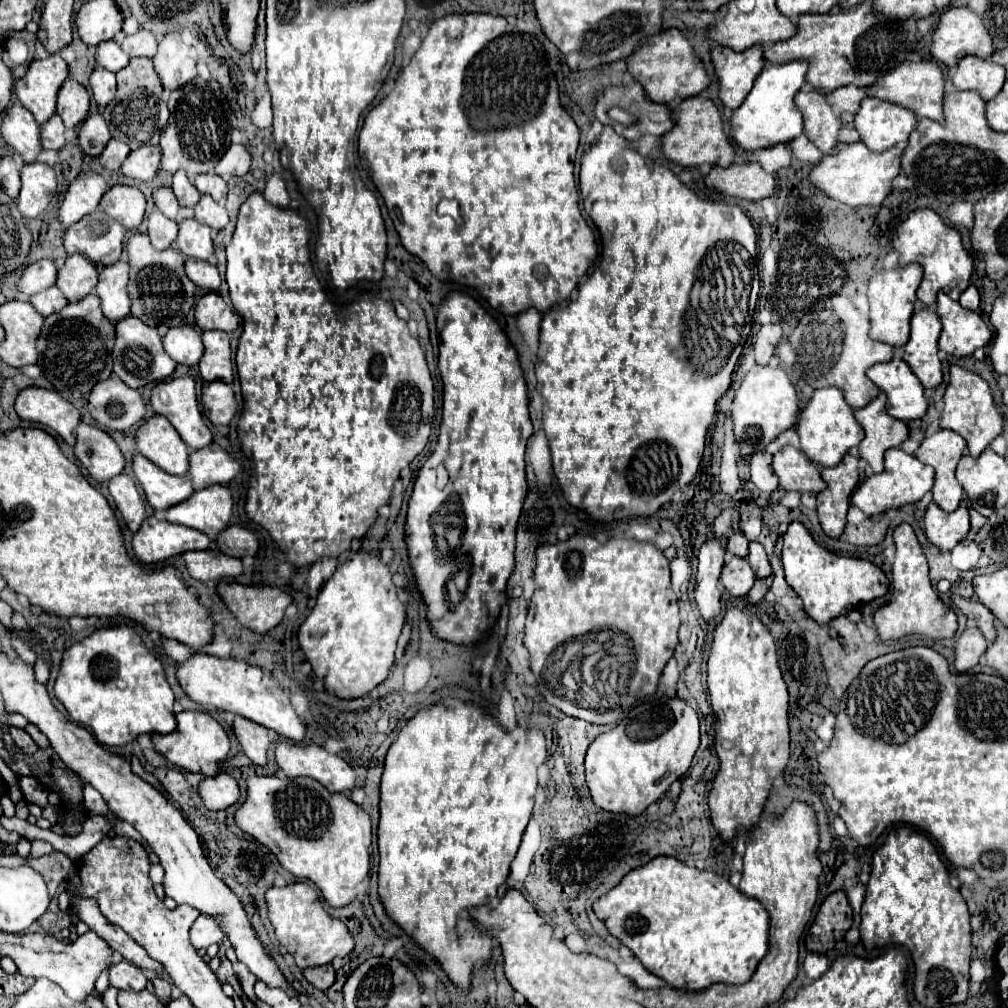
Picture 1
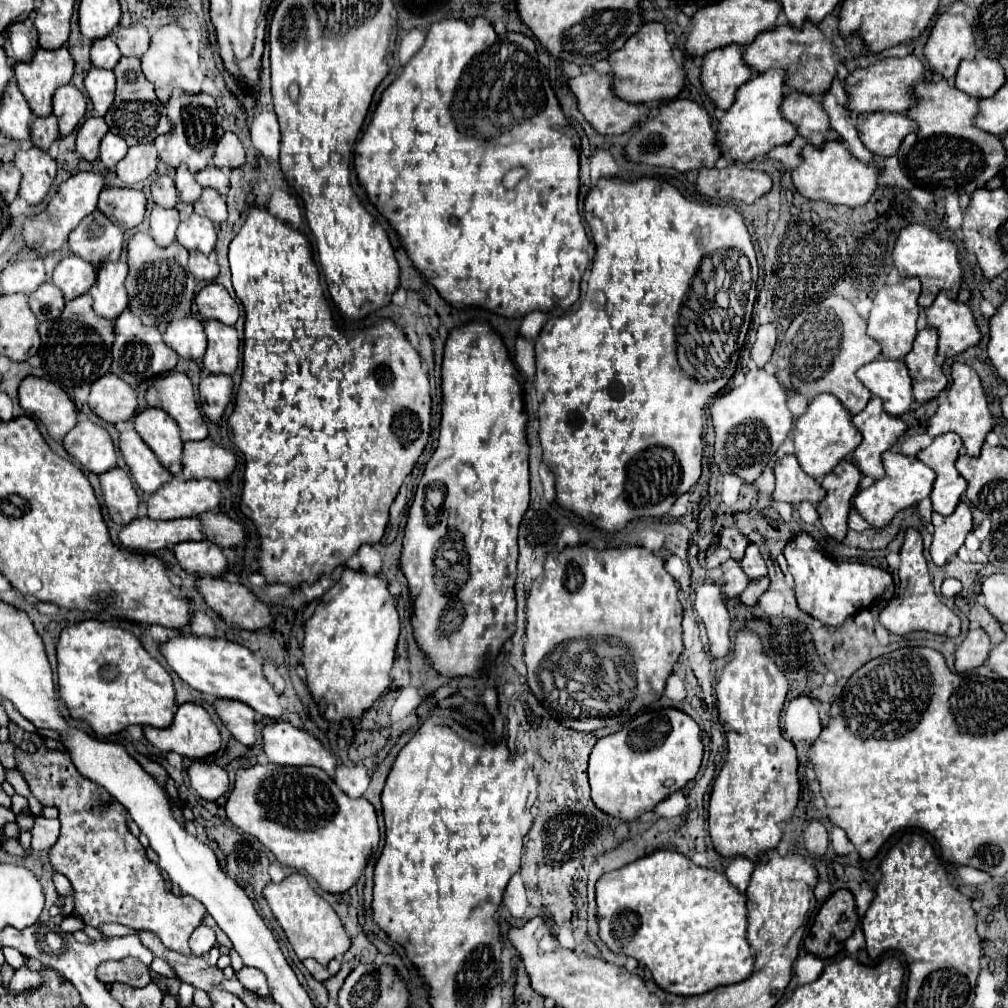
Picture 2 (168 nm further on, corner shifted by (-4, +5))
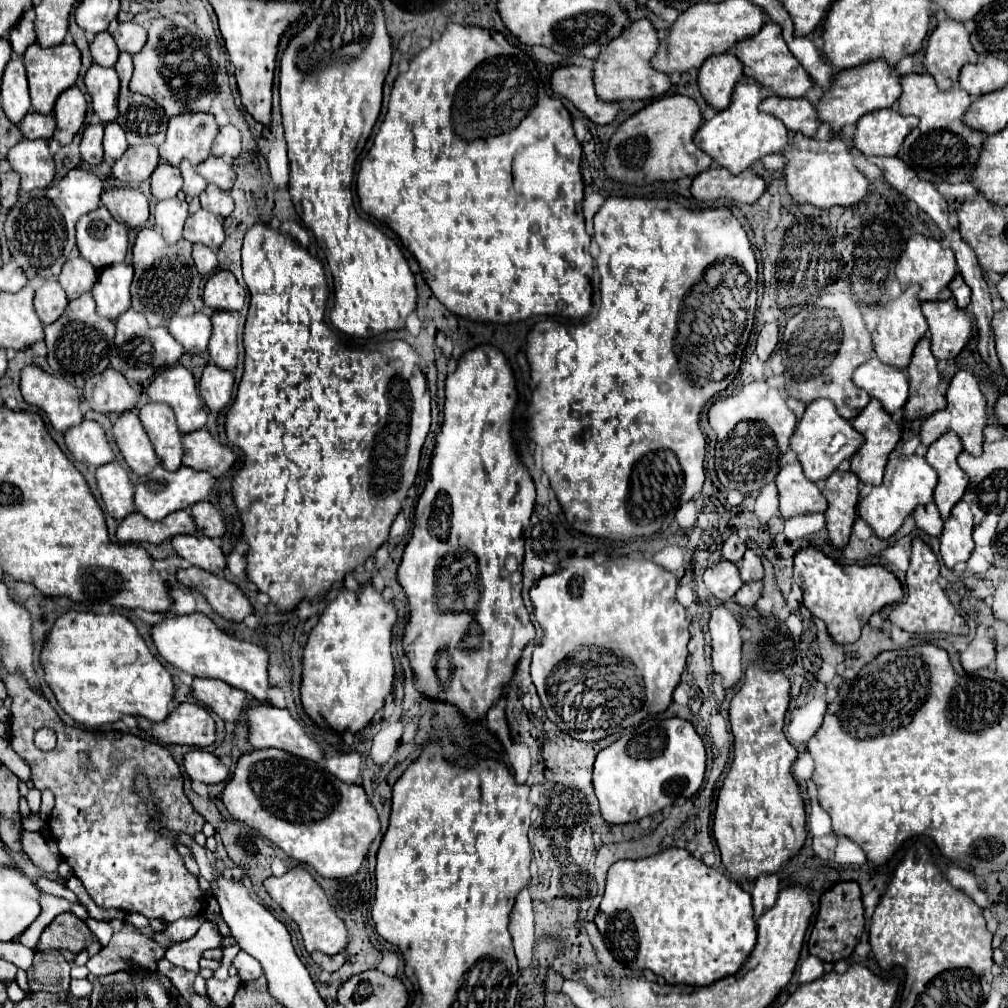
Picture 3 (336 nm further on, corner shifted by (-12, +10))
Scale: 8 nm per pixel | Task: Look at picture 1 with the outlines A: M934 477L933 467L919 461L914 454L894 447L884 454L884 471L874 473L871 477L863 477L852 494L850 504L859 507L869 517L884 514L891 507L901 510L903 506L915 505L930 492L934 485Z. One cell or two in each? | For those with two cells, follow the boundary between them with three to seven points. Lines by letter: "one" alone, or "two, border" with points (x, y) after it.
A: one

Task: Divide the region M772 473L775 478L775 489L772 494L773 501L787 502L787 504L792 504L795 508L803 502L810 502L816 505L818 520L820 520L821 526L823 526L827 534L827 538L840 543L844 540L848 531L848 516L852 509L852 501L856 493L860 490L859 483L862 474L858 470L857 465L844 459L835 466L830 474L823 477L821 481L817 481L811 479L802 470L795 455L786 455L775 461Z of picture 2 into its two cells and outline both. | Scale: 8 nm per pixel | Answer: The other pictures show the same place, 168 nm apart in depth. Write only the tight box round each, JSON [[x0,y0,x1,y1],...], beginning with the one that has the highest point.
[[772,455,825,508],[816,459,861,543]]

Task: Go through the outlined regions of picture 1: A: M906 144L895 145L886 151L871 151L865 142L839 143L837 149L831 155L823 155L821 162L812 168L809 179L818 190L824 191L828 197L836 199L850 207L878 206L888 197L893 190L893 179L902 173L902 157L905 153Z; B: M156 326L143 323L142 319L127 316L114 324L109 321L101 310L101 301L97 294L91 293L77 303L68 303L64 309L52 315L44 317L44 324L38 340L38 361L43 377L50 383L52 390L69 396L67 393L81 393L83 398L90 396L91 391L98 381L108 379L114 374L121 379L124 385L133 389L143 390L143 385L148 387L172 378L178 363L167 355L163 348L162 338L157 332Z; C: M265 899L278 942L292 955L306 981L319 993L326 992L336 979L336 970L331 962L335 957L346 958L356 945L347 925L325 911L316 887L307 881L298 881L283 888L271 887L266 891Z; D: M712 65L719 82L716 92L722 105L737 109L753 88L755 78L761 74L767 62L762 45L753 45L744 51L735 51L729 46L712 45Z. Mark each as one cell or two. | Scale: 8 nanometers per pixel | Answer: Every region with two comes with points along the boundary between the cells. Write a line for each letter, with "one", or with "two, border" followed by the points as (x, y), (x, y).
A: one
B: two, border (115, 324), (115, 340), (111, 351), (112, 371), (114, 373)
C: two, border (330, 964), (308, 966), (302, 970)
D: one

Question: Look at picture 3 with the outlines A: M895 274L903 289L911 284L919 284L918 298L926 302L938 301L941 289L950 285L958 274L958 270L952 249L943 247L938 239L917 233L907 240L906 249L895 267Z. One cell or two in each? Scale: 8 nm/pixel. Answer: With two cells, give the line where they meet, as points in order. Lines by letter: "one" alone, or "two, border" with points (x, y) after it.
A: one

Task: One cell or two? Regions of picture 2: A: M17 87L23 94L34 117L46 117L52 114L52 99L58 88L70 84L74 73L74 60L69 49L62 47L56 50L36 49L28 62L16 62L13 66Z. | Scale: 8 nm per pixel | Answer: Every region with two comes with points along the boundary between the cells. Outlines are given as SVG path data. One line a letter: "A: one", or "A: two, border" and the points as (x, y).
A: one

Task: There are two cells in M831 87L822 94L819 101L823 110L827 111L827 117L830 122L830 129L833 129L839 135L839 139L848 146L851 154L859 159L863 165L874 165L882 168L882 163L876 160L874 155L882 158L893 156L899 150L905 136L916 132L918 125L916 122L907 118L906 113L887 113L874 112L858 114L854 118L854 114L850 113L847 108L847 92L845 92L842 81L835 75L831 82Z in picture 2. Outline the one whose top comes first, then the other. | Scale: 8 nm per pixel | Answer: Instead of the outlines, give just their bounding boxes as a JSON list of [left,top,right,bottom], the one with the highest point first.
[[819,75,882,168],[855,112,918,159]]

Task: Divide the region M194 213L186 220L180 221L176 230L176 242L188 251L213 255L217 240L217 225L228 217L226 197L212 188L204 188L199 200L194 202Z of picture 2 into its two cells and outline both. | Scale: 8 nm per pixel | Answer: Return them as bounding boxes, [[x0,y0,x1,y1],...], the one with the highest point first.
[[194,188,228,225],[176,213,217,255]]

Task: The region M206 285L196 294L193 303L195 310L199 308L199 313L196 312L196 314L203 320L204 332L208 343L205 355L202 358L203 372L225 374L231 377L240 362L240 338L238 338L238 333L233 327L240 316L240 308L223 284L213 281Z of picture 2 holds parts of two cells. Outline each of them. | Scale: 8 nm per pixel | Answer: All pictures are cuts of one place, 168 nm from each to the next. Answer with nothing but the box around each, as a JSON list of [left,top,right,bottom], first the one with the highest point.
[[193,281,240,326],[202,320,240,377]]

